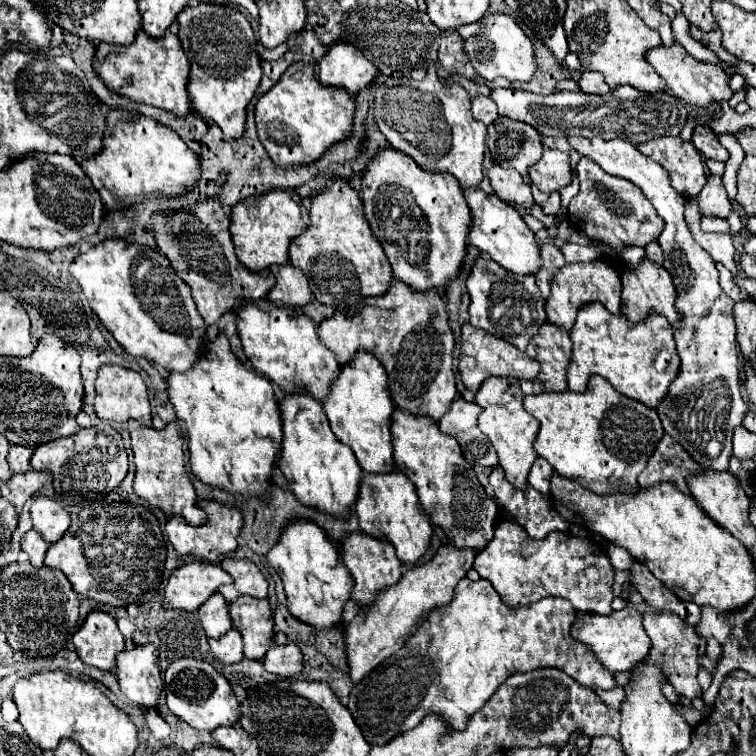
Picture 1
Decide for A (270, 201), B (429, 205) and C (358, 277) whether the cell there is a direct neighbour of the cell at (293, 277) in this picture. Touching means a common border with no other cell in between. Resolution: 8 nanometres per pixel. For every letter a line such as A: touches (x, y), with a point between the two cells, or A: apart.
A: touches (279, 263)
B: apart
C: touches (305, 276)

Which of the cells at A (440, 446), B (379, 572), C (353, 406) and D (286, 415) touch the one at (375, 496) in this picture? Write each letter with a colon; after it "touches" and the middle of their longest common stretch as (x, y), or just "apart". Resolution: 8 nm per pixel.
A: touches (417, 494)
B: touches (384, 539)
C: touches (379, 473)
D: touches (357, 490)

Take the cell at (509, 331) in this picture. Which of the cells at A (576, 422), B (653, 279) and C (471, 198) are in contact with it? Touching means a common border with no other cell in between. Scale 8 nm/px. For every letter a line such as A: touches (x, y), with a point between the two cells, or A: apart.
A: apart
B: apart
C: touches (506, 269)

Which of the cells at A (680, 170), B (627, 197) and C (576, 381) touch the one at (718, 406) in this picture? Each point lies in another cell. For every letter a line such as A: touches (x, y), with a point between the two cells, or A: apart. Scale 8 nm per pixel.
A: touches (663, 168)
B: touches (635, 186)
C: touches (678, 368)

